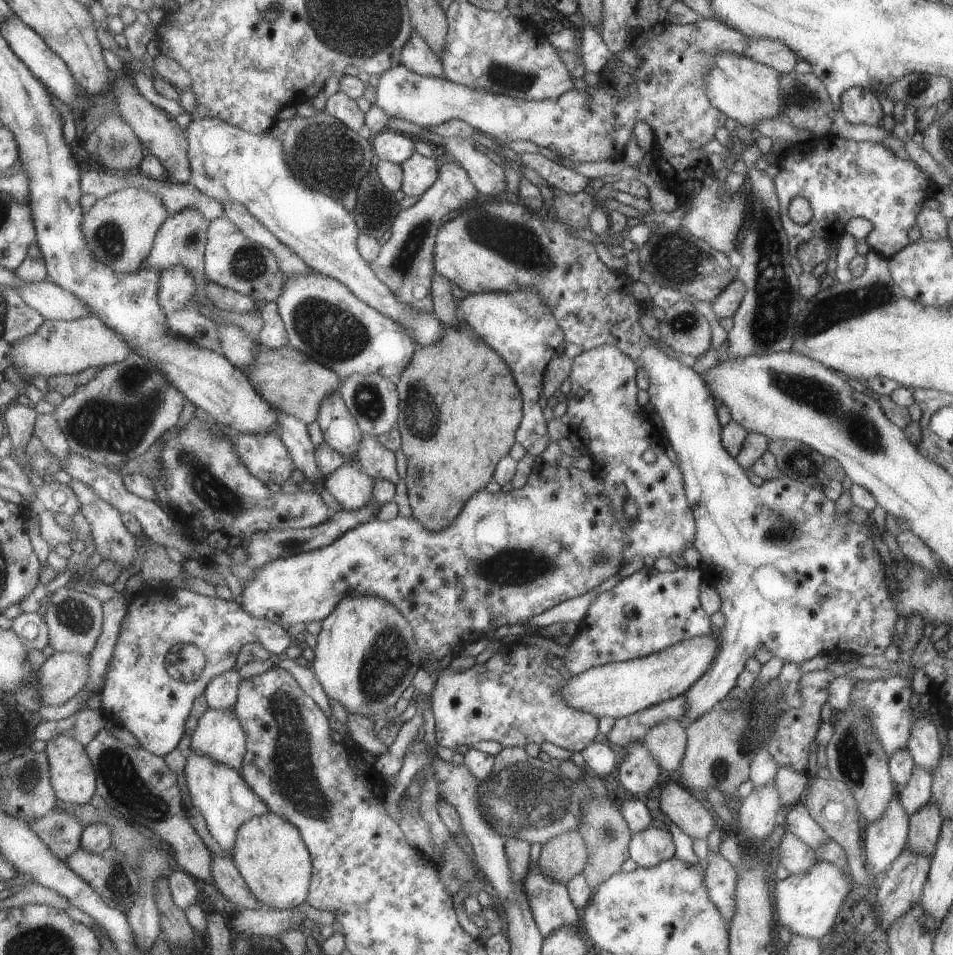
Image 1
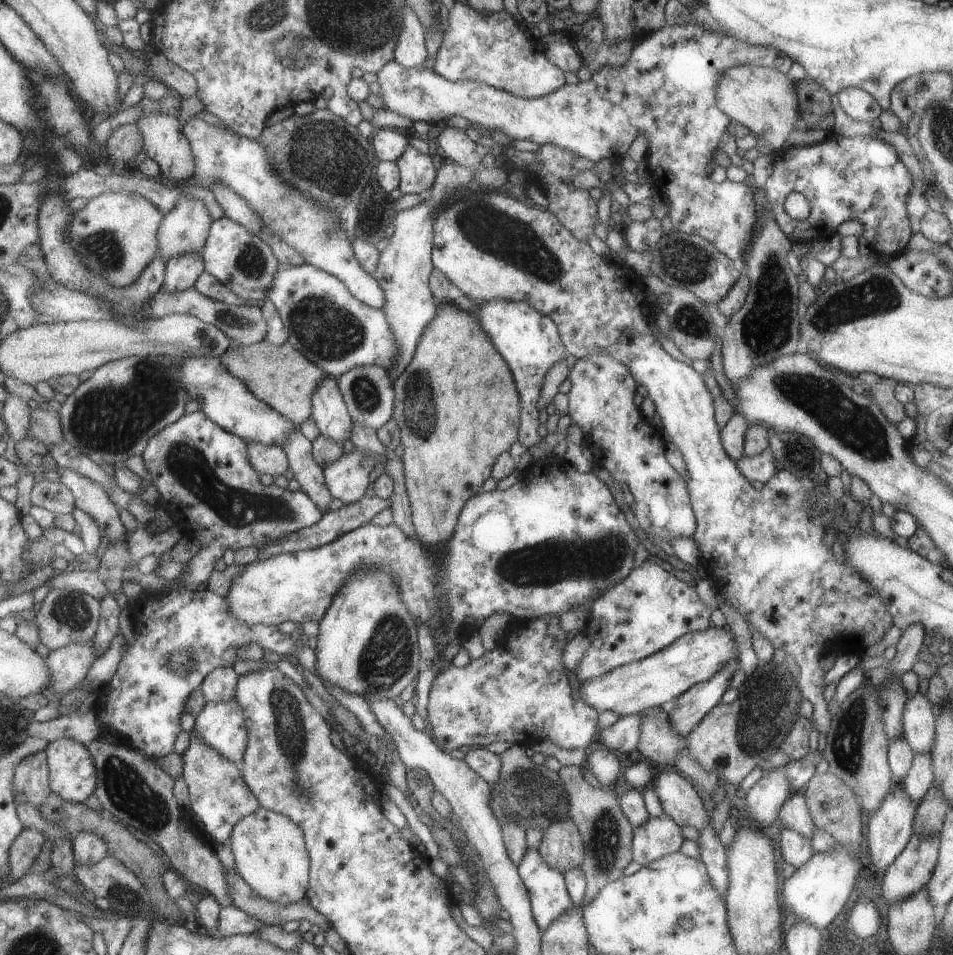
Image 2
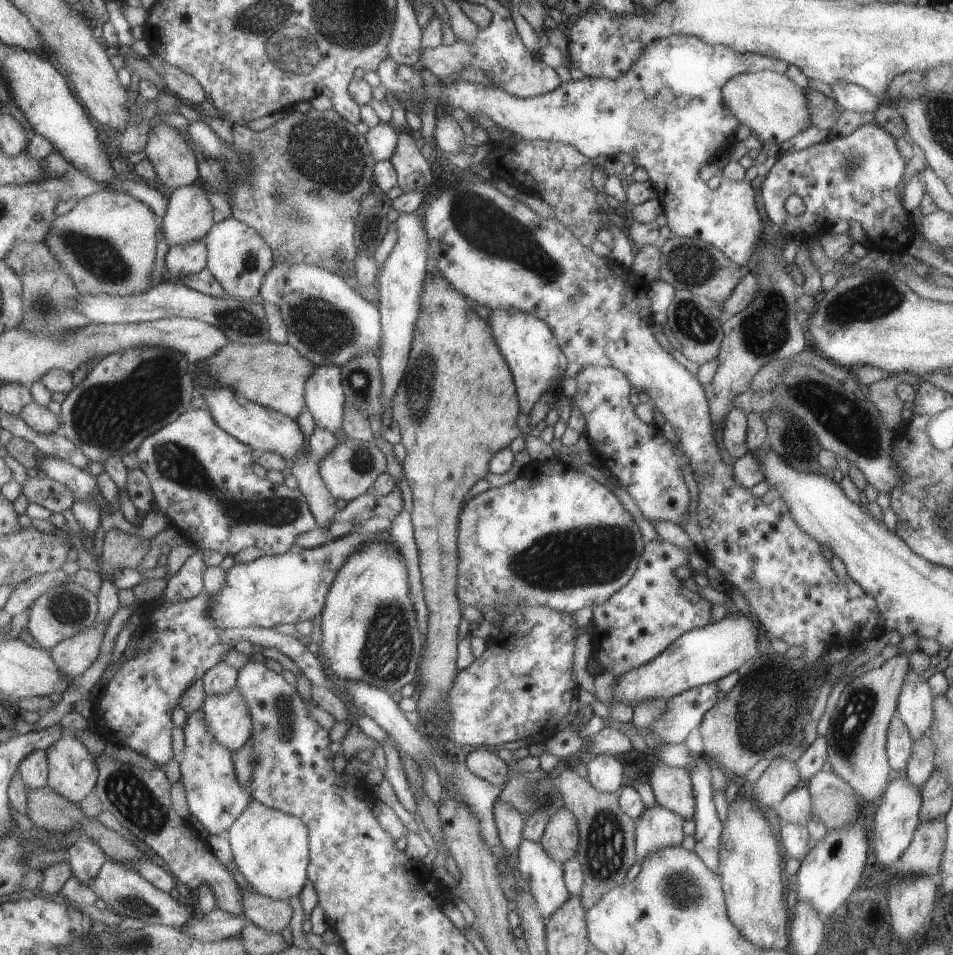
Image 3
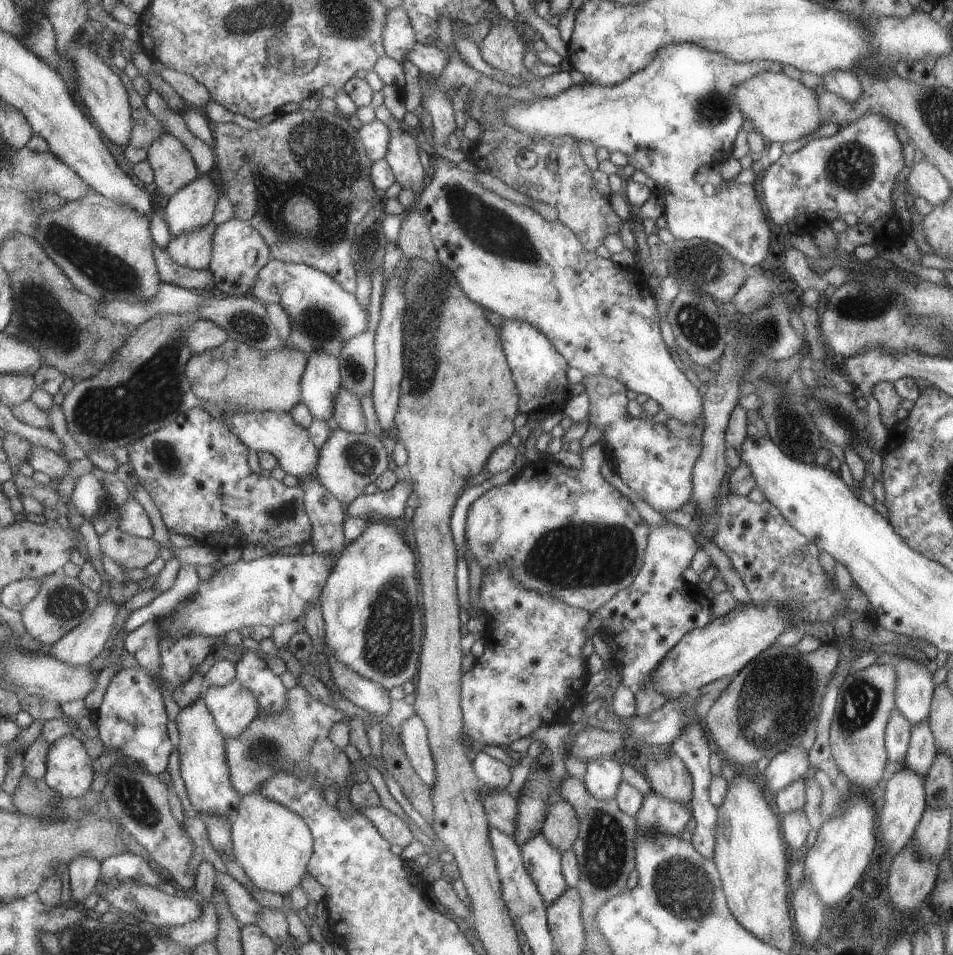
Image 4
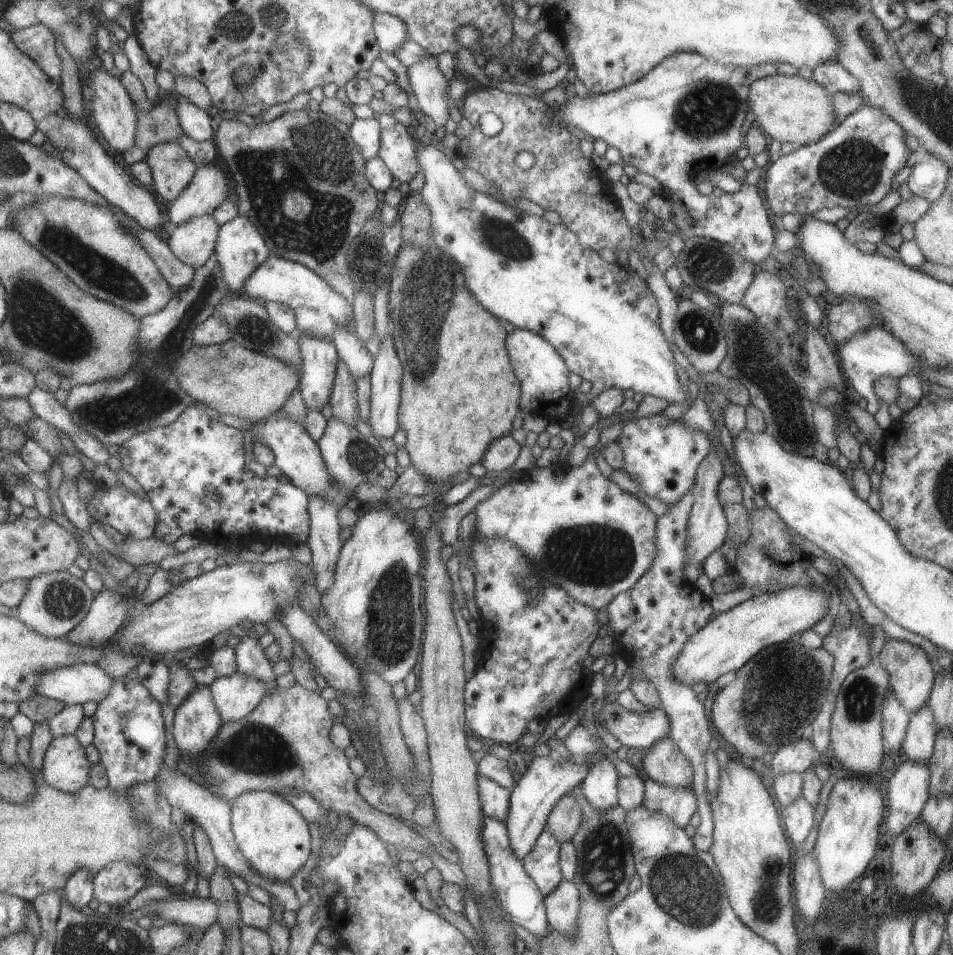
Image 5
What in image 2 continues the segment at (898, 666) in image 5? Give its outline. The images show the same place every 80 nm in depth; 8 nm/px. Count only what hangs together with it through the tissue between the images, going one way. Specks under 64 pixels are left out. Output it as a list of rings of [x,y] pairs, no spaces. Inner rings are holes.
[[[906,694],[901,715],[902,732],[914,753],[928,752],[933,744],[934,717],[926,694]]]

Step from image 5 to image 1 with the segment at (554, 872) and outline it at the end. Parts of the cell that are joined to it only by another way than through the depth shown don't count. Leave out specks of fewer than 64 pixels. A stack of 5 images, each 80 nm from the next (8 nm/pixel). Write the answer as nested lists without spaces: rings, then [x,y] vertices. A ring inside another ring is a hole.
[[[530,864],[522,887],[543,937],[561,927],[581,927],[581,912],[571,902],[565,883],[553,880],[538,865]]]

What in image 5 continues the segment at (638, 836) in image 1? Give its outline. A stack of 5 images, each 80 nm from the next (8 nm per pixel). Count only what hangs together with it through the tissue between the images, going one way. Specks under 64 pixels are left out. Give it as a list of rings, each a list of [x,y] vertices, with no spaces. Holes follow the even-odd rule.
[[[649,778],[644,781],[642,805],[667,815],[678,827],[684,827],[696,812],[696,798],[691,786],[670,787]]]

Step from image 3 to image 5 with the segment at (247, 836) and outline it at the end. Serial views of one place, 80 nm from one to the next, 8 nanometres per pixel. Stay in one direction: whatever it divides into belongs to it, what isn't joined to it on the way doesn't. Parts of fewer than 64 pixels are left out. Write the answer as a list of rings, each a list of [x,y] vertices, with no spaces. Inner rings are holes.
[[[247,791],[231,804],[237,842],[253,868],[264,877],[290,881],[310,855],[307,822],[301,812],[275,791]]]

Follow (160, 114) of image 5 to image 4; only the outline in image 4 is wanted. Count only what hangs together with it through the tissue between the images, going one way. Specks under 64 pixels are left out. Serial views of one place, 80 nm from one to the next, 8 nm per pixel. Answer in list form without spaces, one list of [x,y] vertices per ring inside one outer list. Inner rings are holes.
[[[120,70],[117,76],[123,80],[125,88],[128,88],[131,94],[132,119],[136,122],[131,145],[148,151],[168,130],[164,122],[147,106],[146,100],[135,90],[134,84],[124,71]]]

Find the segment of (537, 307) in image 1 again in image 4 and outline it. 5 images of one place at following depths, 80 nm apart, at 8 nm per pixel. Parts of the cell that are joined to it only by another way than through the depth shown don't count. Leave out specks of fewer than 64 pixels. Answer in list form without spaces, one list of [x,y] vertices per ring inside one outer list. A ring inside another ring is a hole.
[[[505,319],[498,331],[501,334],[501,340],[503,340],[501,346],[505,350],[509,370],[513,374],[513,380],[515,380],[517,392],[519,392],[518,412],[524,412],[529,416],[539,406],[561,404],[563,400],[567,400],[568,383],[565,372],[567,372],[568,364],[547,340],[547,337],[534,326],[515,319]]]

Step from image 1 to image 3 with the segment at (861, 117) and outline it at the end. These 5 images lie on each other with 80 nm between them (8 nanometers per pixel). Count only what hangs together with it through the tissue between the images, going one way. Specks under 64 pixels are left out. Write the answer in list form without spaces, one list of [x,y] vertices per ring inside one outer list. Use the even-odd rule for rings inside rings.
[[[836,80],[831,84],[834,101],[843,109],[860,113],[874,112],[878,106],[876,98],[858,84]]]

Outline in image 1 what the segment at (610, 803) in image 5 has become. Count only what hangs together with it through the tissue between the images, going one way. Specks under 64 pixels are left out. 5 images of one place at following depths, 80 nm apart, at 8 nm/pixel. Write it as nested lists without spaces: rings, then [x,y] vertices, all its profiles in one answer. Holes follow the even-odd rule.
[[[597,738],[580,751],[580,754],[585,767],[591,768],[600,779],[609,783],[614,778],[618,768],[617,756],[607,744]]]

